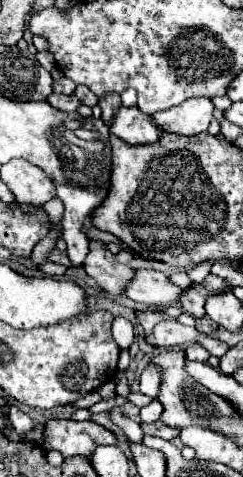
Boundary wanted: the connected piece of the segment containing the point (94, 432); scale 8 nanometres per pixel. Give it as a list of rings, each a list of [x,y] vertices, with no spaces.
[[[50,420],[46,424],[42,446],[46,450],[60,450],[64,458],[72,456],[88,458],[100,444],[116,444],[116,436],[90,420],[86,422]]]

